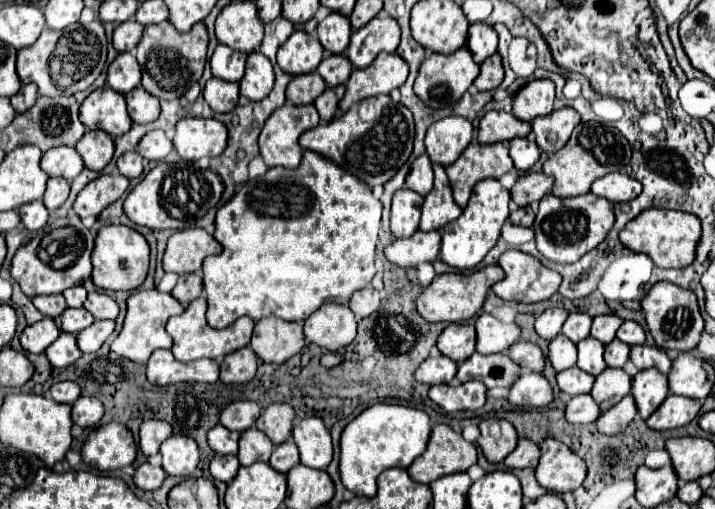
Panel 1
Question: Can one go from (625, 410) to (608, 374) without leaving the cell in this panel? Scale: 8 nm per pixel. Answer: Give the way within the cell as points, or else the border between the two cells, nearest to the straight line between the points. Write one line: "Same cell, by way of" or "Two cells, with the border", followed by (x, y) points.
Two cells, with the border (602, 412), (608, 411), (609, 409), (611, 409), (611, 407), (617, 405), (617, 403), (619, 403), (621, 399), (624, 399), (627, 395), (630, 394)

